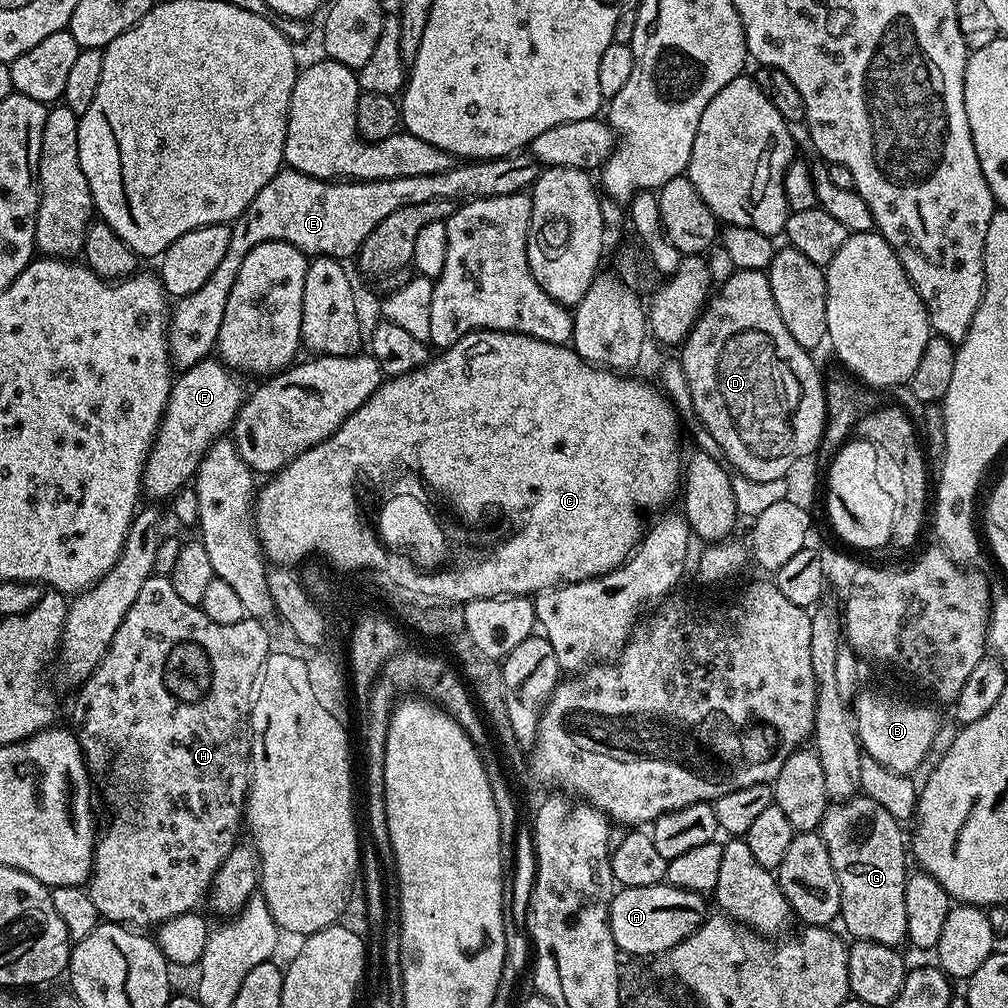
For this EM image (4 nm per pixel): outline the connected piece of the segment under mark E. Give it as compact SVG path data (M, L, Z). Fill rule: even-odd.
M521 150L510 156L497 156L494 160L474 160L458 162L450 170L438 174L414 174L410 178L390 178L389 180L319 180L301 172L282 170L258 194L254 194L254 202L242 210L237 220L233 220L230 227L230 246L226 246L226 255L210 278L194 294L179 297L171 305L168 318L168 355L177 369L183 370L194 366L198 362L209 359L216 348L218 330L222 330L222 314L226 314L226 302L230 299L230 290L234 290L234 278L238 278L238 270L242 266L242 258L254 250L254 246L262 246L262 242L284 240L294 246L299 252L311 258L314 256L333 256L335 260L347 261L347 256L355 257L359 253L362 242L386 218L394 214L402 206L418 206L422 202L435 200L454 200L457 202L481 200L491 196L505 196L531 189L536 183L537 176L542 171L541 165L536 163L531 151Z

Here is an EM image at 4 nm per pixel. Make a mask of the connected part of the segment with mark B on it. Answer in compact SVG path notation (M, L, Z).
M861 691L854 700L854 723L861 749L873 756L892 772L912 774L923 762L936 740L940 720L932 708L924 704L903 704L900 700L887 700L872 692Z

